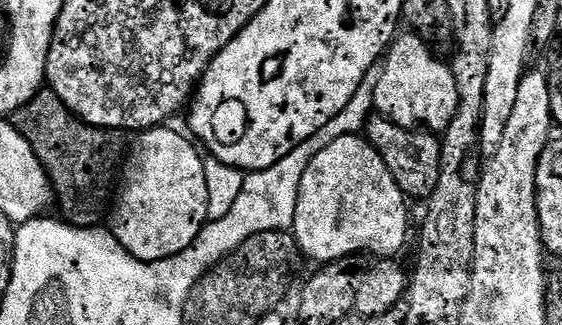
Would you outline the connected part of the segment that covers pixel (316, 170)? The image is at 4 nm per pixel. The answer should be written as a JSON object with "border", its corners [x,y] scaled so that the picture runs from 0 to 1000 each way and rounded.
{"border":[[[639,415],[610,418],[594,437],[587,437],[587,449],[580,449],[566,474],[559,474],[559,486],[552,498],[552,511],[544,511],[544,535],[537,535],[537,572],[530,585],[530,634],[523,658],[523,683],[518,711],[527,732],[527,760],[536,778],[541,775],[555,800],[569,800],[568,806],[582,806],[587,800],[607,800],[612,788],[632,788],[635,782],[649,782],[648,775],[671,775],[667,785],[676,794],[705,794],[710,775],[717,769],[719,748],[726,738],[726,628],[728,618],[719,600],[719,588],[708,572],[708,560],[701,560],[701,548],[694,535],[694,523],[687,523],[687,498],[680,498],[676,477],[665,465],[660,443]]]}

